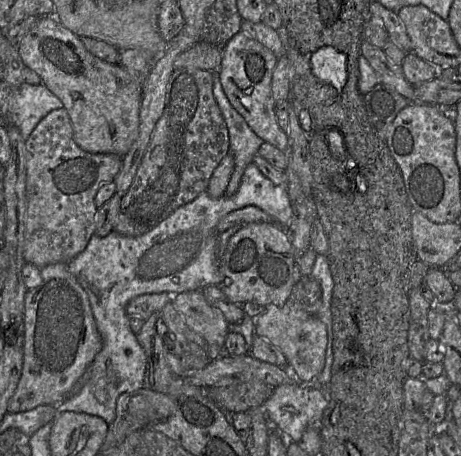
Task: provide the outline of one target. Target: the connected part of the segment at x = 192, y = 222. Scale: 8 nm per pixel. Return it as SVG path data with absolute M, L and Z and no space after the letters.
M249 164L241 178L237 192L232 196L212 198L207 191L202 192L193 201L184 204L172 212L166 219L147 233L130 237L116 231L100 237L95 233L91 236L86 248L68 262L70 273L86 291L96 321L97 329L102 337L103 346L88 367L89 379L76 395L67 396L57 405L57 413L73 411L98 416L111 424L116 417L118 397L125 392L133 392L144 387L147 358L144 349L131 330L129 316L126 313L128 302L143 294L169 293L176 295L186 291L201 290L208 285L221 285L221 263L217 254L217 225L228 213L246 206L255 206L269 214L283 228L287 228L292 219L292 207L288 192L284 186L274 184L265 177L258 167Z

